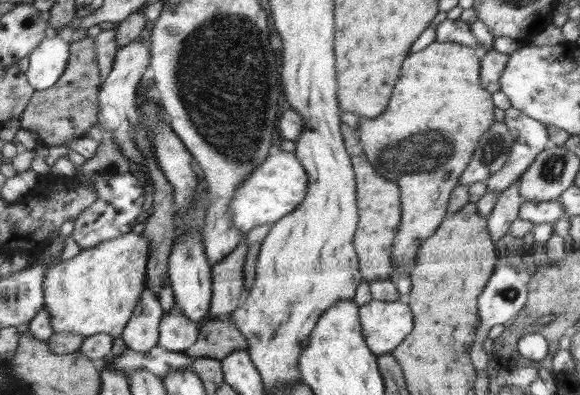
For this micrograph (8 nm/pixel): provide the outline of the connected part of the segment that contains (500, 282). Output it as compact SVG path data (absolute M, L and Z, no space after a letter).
M502 260L497 261L493 276L489 278L490 284L485 286L486 290L481 294L482 302L478 298L477 312L482 314L480 330L478 330L478 346L474 346L474 368L476 372L481 372L487 368L488 356L484 351L484 340L488 337L490 329L494 325L505 323L507 320L514 319L522 311L527 301L527 282L529 276L526 272L519 273L514 267L504 264Z

